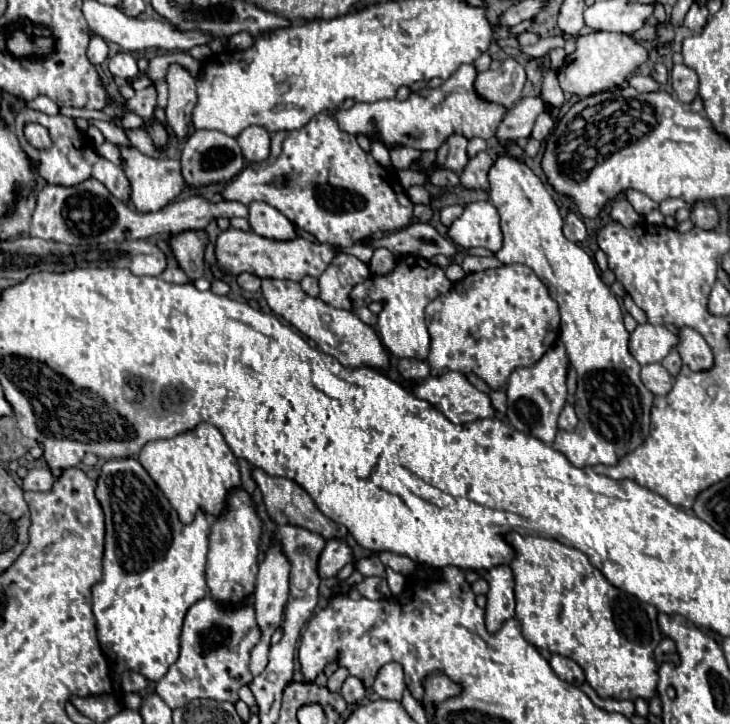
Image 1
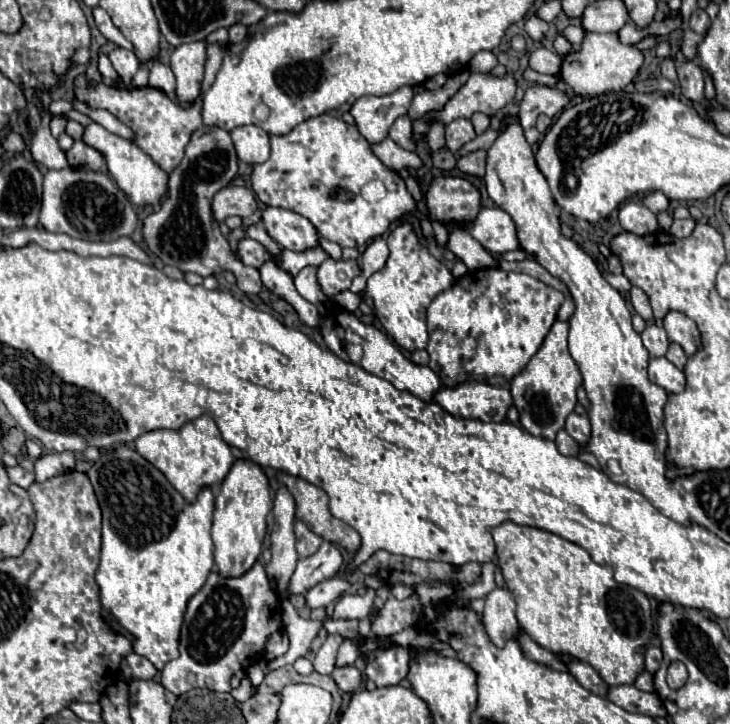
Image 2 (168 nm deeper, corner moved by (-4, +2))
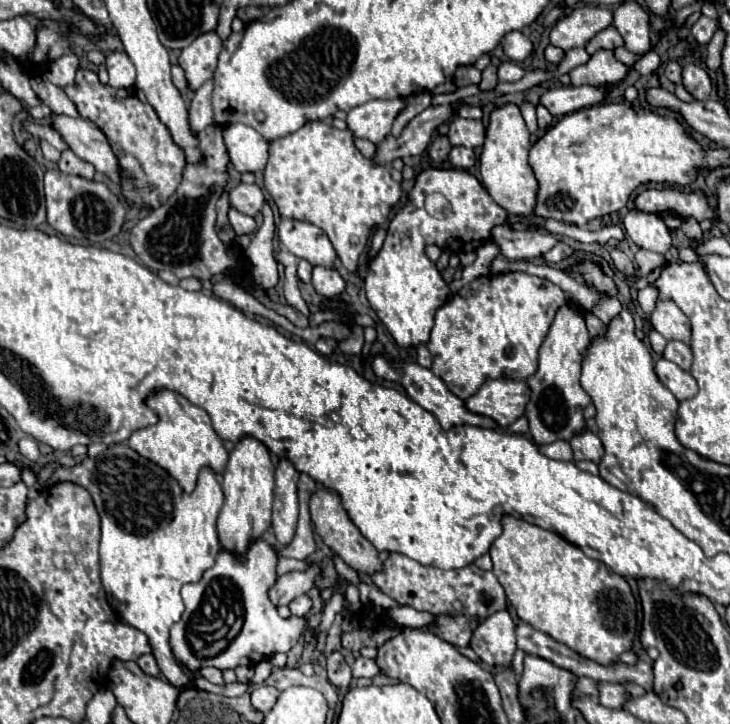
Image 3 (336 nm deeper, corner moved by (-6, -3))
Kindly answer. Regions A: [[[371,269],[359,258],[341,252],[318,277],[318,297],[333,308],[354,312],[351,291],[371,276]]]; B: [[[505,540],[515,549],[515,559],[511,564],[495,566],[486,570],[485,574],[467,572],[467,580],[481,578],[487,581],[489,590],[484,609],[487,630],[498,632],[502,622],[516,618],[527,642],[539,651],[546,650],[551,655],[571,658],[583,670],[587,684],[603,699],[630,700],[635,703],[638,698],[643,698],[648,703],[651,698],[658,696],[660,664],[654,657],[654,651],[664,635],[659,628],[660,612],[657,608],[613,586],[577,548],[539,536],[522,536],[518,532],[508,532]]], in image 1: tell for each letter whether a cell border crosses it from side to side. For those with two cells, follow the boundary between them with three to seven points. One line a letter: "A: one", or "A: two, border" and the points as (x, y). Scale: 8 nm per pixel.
A: one
B: two, border (508, 564), (514, 580), (514, 617)

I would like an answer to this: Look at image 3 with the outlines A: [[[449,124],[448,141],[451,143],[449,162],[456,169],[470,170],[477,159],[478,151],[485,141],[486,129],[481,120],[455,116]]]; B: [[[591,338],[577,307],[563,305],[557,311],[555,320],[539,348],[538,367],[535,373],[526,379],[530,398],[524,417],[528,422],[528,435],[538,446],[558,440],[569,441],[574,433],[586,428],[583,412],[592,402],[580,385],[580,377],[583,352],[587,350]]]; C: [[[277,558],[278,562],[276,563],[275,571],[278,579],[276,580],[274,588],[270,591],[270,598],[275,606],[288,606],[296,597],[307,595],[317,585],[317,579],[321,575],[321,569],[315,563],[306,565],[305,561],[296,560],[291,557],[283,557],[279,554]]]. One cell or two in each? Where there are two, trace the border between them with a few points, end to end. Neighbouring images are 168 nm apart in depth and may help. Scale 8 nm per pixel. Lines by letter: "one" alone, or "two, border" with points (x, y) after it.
A: two, border (452, 147), (467, 146), (477, 151)
B: one
C: two, border (307, 565), (303, 570), (291, 570), (278, 577)

